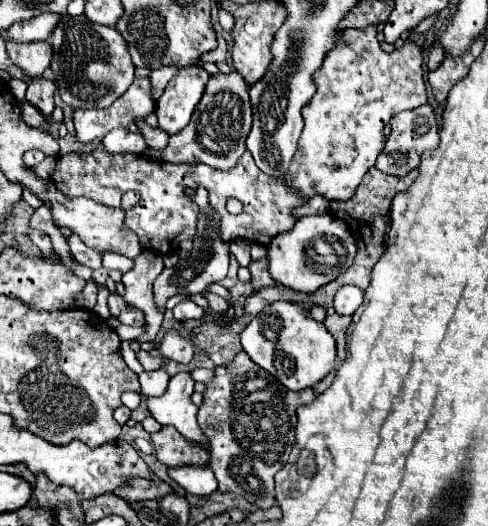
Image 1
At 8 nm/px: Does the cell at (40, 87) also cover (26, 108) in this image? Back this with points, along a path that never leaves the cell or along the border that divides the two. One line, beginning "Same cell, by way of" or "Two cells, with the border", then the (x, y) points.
Two cells, with the border (25, 101), (30, 102), (41, 112), (45, 117), (47, 126)

